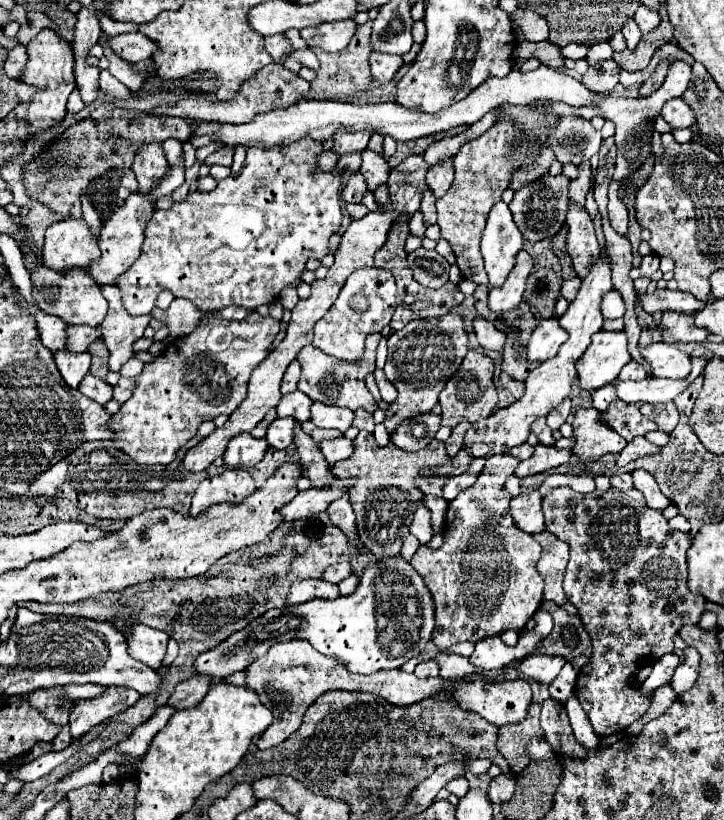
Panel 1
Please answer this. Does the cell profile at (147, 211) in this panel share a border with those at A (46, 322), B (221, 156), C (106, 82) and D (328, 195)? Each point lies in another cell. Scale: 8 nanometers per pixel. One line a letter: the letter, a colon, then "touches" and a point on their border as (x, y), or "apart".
A: apart
B: apart
C: apart
D: touches (140, 248)

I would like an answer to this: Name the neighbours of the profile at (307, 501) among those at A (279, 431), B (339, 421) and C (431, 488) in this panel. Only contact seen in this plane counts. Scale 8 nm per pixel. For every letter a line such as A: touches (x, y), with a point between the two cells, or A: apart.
A: apart
B: apart
C: apart

